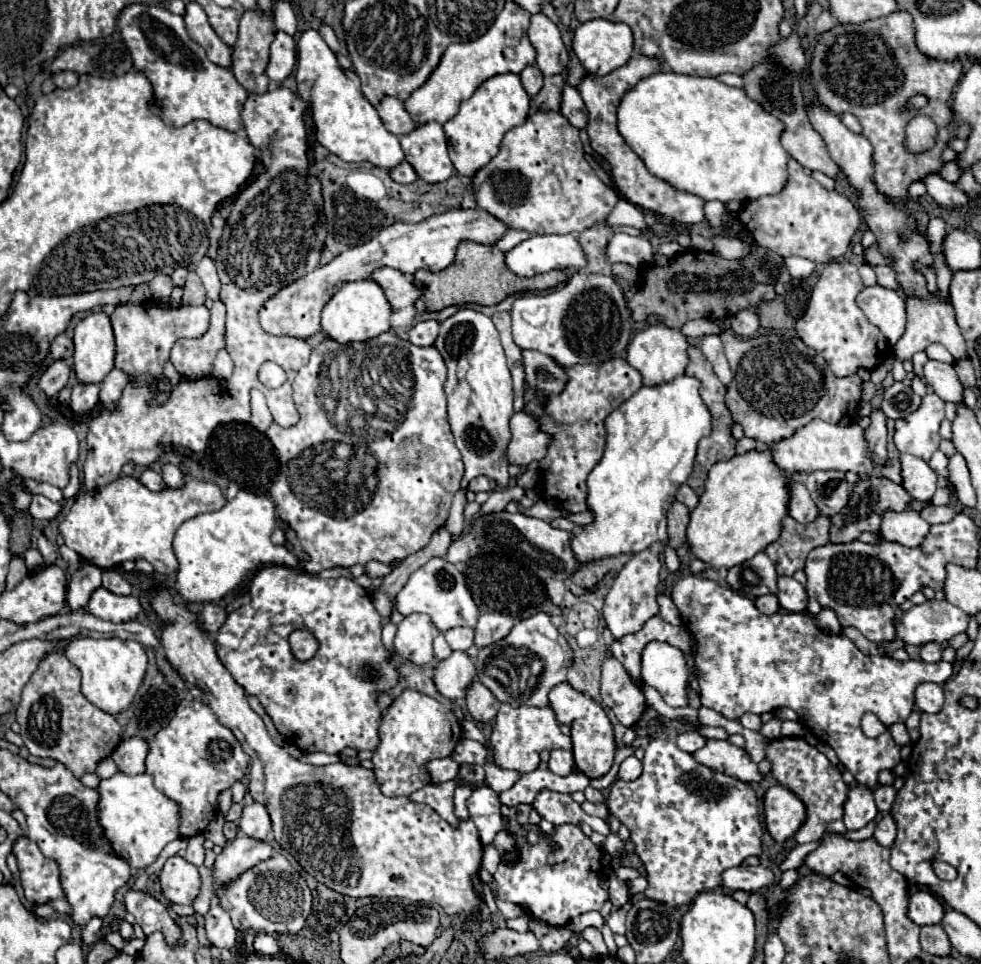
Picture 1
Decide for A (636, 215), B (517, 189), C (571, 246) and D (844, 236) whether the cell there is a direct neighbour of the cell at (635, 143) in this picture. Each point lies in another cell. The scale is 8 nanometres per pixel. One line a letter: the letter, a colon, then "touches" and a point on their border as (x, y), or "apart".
A: apart
B: apart
C: apart
D: touches (776, 192)

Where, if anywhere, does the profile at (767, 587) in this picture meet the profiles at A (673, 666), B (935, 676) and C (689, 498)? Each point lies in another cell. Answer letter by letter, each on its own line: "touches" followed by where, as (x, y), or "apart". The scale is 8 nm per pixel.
A: apart
B: touches (740, 593)
C: apart

